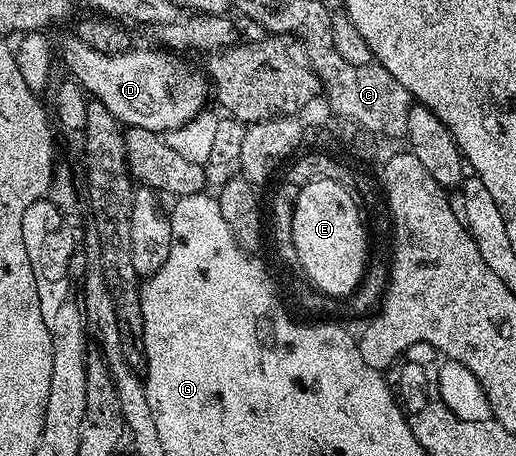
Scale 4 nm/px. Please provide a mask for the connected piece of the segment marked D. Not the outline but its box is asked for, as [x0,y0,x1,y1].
[58,32,210,136]

